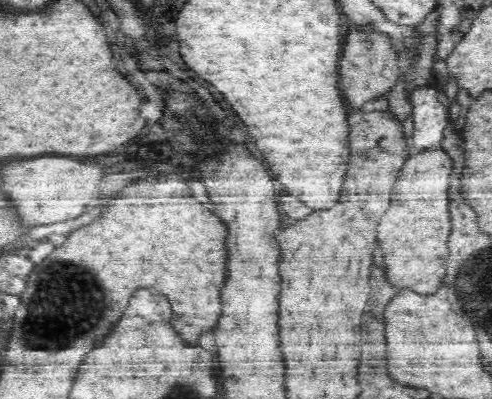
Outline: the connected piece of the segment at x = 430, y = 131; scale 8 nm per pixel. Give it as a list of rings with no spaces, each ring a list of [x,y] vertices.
[[[423,86],[413,94],[414,131],[412,133],[415,150],[438,148],[446,127],[447,108],[438,102],[436,90]]]

